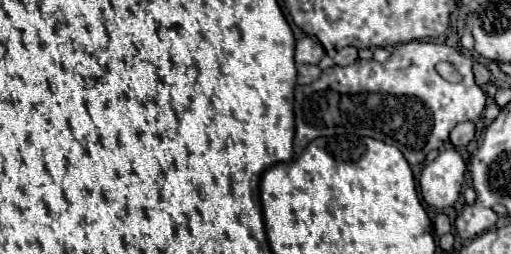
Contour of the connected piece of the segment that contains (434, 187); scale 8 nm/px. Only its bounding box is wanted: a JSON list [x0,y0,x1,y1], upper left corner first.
[419,148,465,208]

